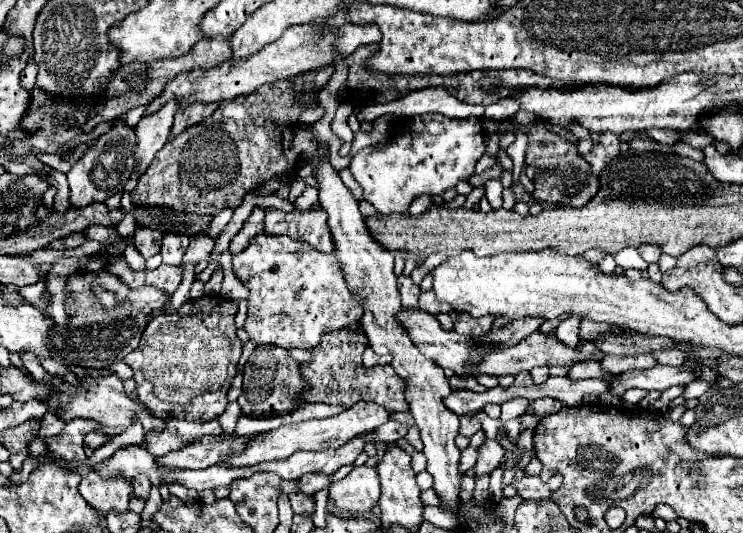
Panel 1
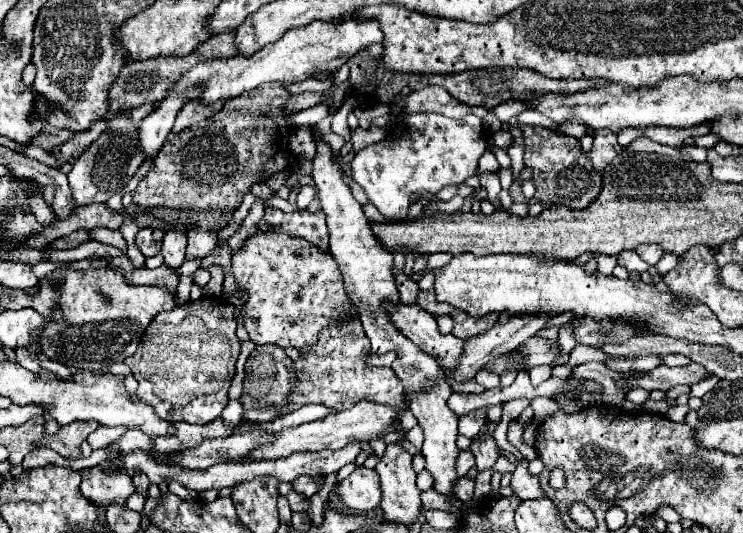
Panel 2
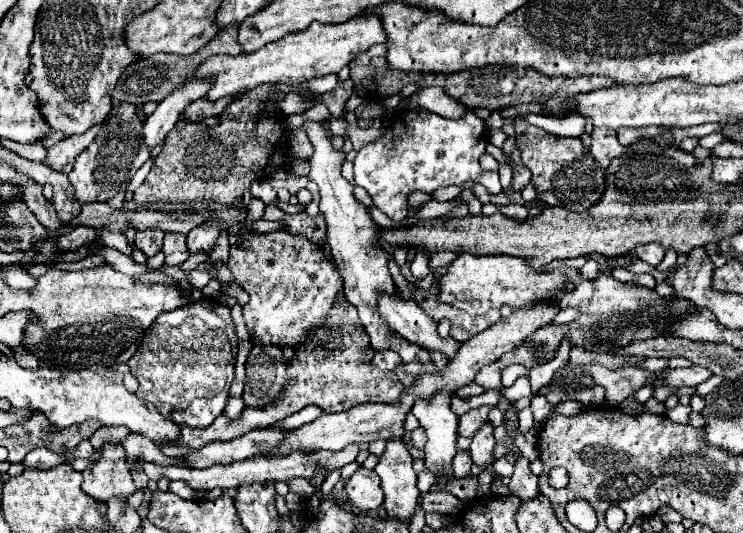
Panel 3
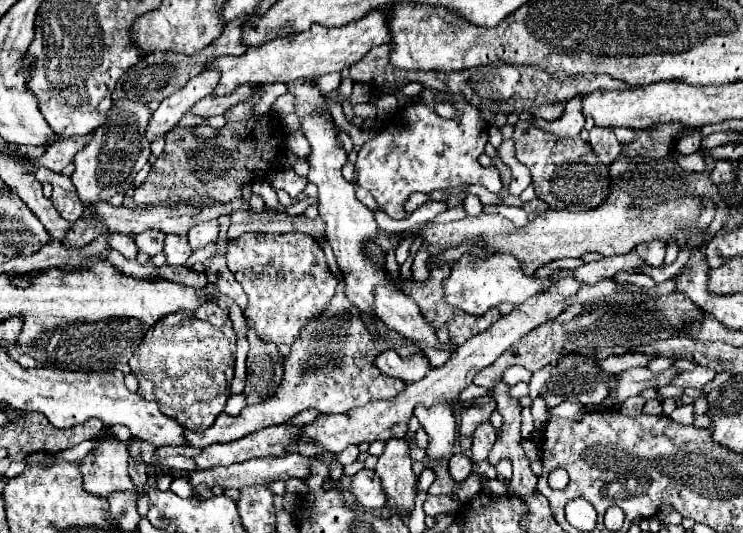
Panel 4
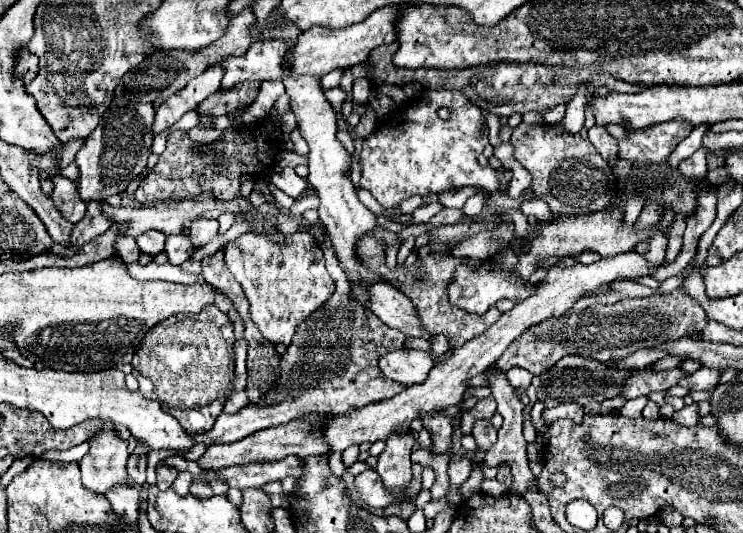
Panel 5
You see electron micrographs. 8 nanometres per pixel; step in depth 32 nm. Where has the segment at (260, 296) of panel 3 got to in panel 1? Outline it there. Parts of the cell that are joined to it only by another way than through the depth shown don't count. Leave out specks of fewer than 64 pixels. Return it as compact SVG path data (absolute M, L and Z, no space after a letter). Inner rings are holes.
M254 236L250 246L234 258L234 274L250 288L244 330L256 344L276 344L288 350L314 348L324 334L360 320L360 300L348 292L336 258L290 236Z

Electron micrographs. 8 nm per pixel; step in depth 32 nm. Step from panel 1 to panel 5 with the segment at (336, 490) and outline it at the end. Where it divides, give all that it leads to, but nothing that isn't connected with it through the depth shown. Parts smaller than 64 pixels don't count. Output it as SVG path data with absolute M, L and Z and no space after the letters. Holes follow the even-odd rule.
M373 469L364 470L362 474L358 474L354 484L356 484L356 490L358 490L358 494L366 506L386 508L388 504L398 503L396 502L398 498L387 492L382 486L381 478Z

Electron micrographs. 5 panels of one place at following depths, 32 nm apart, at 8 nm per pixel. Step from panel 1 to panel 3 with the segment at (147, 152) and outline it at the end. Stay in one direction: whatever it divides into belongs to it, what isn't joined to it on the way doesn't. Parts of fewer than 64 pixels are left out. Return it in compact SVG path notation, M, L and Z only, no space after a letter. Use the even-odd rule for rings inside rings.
M192 80L184 88L174 90L168 98L164 98L142 124L142 140L148 150L154 150L158 144L162 144L166 140L166 134L174 128L176 120L184 112L184 108L190 102L202 98L208 90L210 80Z

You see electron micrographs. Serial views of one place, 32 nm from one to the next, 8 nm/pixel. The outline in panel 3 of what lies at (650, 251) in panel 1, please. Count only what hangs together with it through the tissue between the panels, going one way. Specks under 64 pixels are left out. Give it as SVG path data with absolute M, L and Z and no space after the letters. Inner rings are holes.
M642 244L636 248L636 254L650 266L656 266L664 258L664 248L660 248L660 244Z

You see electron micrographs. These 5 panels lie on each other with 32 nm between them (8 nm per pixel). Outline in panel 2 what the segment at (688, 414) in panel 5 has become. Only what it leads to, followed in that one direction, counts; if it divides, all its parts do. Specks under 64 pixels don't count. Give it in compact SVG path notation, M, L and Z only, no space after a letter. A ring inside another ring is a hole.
M688 405L671 406L667 411L667 416L670 420L678 423L684 423L687 413L690 411Z

